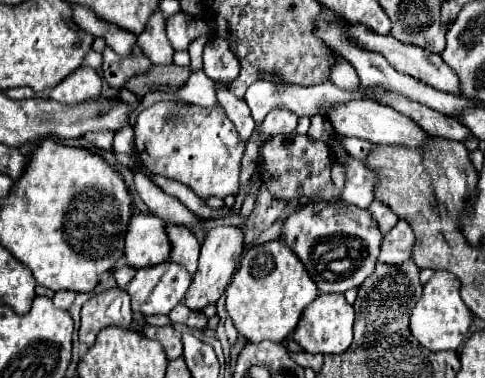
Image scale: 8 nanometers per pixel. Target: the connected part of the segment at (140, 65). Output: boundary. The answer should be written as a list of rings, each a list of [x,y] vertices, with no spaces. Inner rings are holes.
[[[111,48],[103,50],[103,66],[101,66],[101,76],[113,86],[121,88],[123,82],[127,82],[131,76],[145,74],[151,68],[151,62],[145,54],[127,54],[119,56]]]

